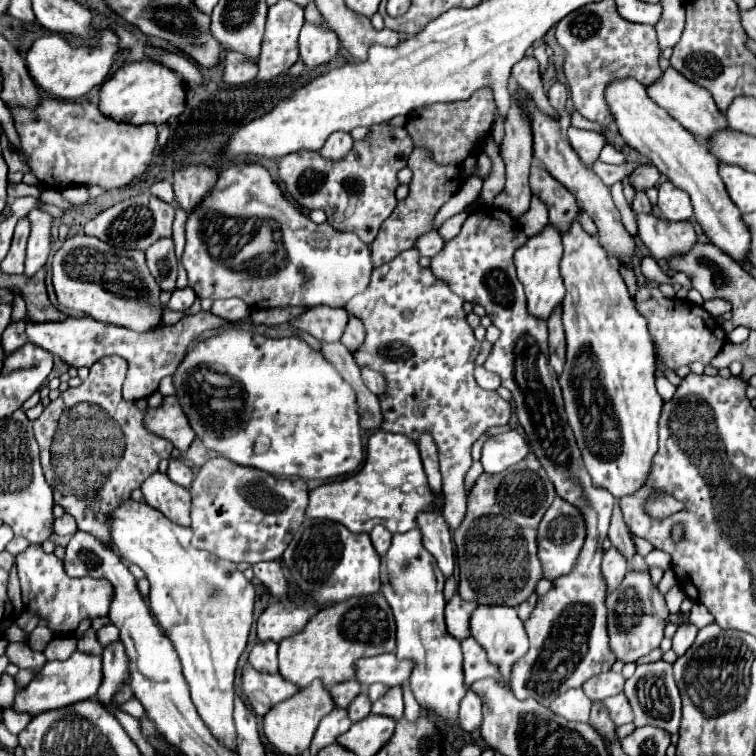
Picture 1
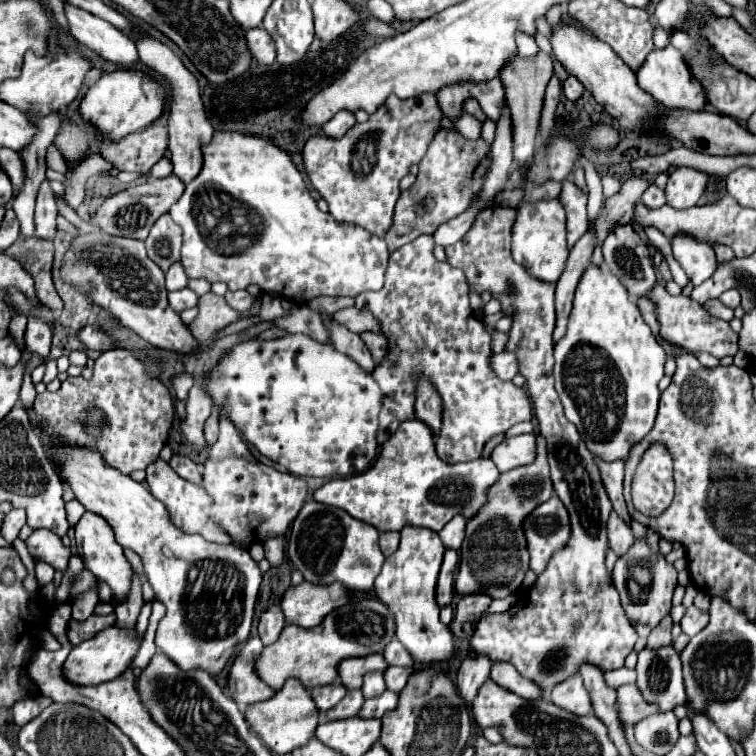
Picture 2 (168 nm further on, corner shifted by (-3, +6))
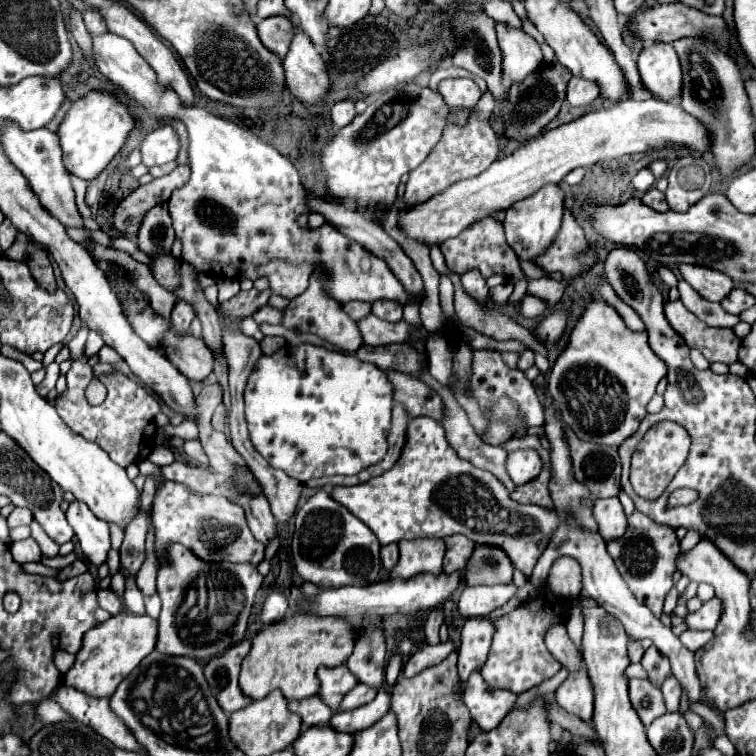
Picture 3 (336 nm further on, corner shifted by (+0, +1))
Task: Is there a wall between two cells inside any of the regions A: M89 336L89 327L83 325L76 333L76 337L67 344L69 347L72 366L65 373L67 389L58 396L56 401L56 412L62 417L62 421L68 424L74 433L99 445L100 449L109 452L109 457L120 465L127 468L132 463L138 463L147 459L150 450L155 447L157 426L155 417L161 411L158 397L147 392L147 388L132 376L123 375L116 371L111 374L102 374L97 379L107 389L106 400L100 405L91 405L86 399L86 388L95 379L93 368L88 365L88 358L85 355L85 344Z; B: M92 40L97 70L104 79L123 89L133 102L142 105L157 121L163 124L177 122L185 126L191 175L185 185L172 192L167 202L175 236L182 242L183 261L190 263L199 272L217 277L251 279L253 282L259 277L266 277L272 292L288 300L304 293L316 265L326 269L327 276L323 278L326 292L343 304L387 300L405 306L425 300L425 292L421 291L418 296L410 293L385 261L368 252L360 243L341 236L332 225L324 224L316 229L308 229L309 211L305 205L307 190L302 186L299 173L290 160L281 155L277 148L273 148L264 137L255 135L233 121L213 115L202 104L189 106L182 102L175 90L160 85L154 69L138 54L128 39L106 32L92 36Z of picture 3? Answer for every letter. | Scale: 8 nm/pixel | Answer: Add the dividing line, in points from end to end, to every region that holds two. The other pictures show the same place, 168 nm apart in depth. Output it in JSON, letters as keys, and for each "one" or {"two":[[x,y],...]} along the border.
{"A":"one","B":"one"}

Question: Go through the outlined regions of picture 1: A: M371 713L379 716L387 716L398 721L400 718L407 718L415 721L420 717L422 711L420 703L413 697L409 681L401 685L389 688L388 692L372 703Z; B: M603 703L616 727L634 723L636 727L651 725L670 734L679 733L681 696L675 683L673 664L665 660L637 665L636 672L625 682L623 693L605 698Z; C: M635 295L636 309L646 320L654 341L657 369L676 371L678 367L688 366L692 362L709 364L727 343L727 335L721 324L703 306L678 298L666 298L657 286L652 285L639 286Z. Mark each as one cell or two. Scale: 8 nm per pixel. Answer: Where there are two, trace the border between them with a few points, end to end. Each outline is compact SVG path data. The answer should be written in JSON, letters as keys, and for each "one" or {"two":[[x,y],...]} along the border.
{"A":{"two":[[401,685],[404,707],[403,717]]},"B":{"two":[[624,693],[632,711],[633,722]]},"C":"one"}

